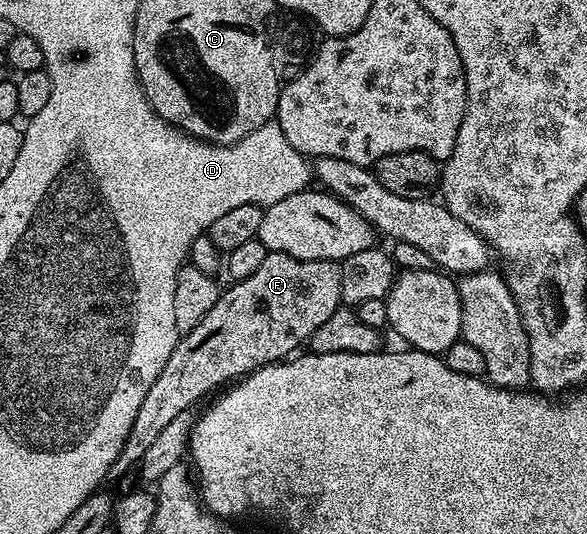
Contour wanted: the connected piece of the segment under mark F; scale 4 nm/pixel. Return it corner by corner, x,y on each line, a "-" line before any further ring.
268,252
266,259
262,259
262,267
258,267
254,275
229,286
229,289
227,286
221,292
218,303
214,303
214,307
206,311
206,319
202,319
202,323
198,323
194,331
183,334
177,340
174,351
170,351
166,367
162,367
162,372
158,374
158,379
154,379
150,391
146,391
146,399
142,399
138,415
134,415
134,423
130,427
130,435
126,435
126,443
122,443
122,451
118,451
114,463
110,463
110,471
106,471
104,479
109,486
118,484
131,469
133,472
139,466
142,455
146,455
150,443
158,439
158,434
177,415
195,410
195,405
199,406
209,395
215,394
229,383
239,381
241,377
248,376
255,369
260,369
264,365
275,365
277,361
291,358
301,348
299,345
303,341
304,344
311,342
314,331
318,331
318,327
322,327
322,323
326,323
326,319
330,319
330,315
334,315
334,311
342,305
340,266
335,261
294,259
285,253

